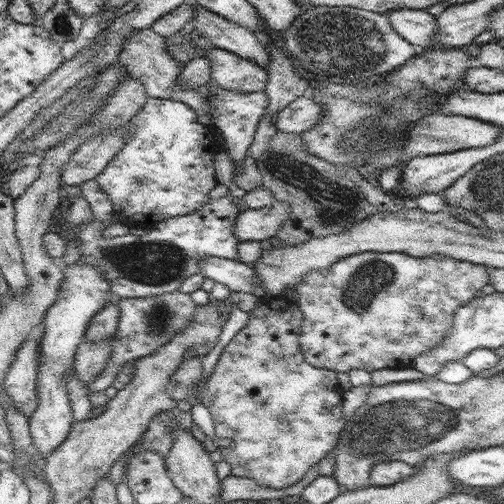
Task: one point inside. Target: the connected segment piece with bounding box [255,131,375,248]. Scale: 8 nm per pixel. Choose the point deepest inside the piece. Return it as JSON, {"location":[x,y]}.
{"location":[324,200]}

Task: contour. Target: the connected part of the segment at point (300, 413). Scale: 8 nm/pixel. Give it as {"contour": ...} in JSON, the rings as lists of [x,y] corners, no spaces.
{"contour":[[[272,295],[262,297],[262,301],[249,312],[250,319],[246,326],[241,329],[230,341],[230,343],[222,350],[218,363],[214,367],[214,371],[208,376],[206,380],[206,386],[204,390],[200,392],[200,388],[197,389],[197,394],[201,394],[202,404],[208,408],[212,415],[213,422],[215,424],[215,438],[221,440],[223,438],[230,438],[232,444],[230,446],[220,448],[222,460],[230,464],[232,475],[240,477],[248,477],[254,479],[260,486],[266,486],[270,488],[283,489],[290,485],[295,485],[296,482],[304,478],[306,472],[311,466],[318,464],[322,458],[329,453],[332,453],[337,446],[340,432],[345,427],[343,413],[343,389],[337,380],[337,372],[330,369],[318,368],[312,366],[309,362],[306,362],[300,350],[300,325],[302,325],[303,314],[300,312],[296,302],[291,302],[287,299],[286,295]]]}

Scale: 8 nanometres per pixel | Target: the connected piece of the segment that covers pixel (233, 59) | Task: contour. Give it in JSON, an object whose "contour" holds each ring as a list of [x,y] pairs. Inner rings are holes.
{"contour":[[[208,46],[204,54],[210,61],[211,82],[238,92],[258,92],[266,88],[267,70],[228,50]]]}

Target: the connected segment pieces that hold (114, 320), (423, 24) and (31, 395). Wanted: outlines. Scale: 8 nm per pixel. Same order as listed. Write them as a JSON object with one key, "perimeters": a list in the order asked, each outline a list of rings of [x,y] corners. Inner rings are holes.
{"perimeters":[[[[117,298],[113,301],[108,300],[106,306],[92,317],[85,332],[85,341],[94,344],[94,342],[106,342],[113,338],[120,321],[120,310],[116,301]]],[[[396,8],[387,14],[393,29],[418,50],[433,46],[438,34],[437,17],[414,8]]],[[[38,339],[26,340],[18,349],[16,359],[10,365],[2,387],[14,400],[18,412],[26,417],[31,417],[40,403],[36,396],[38,369],[40,369]]]]}

